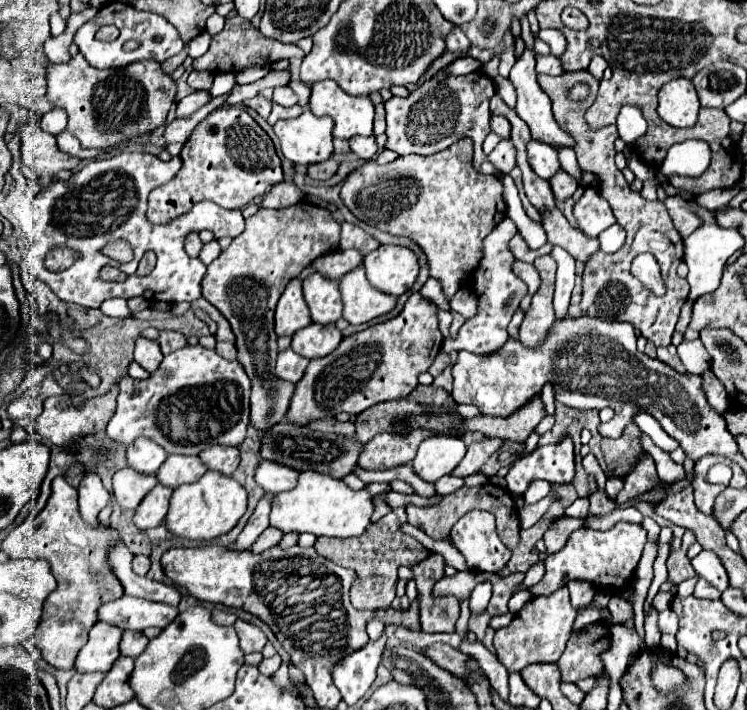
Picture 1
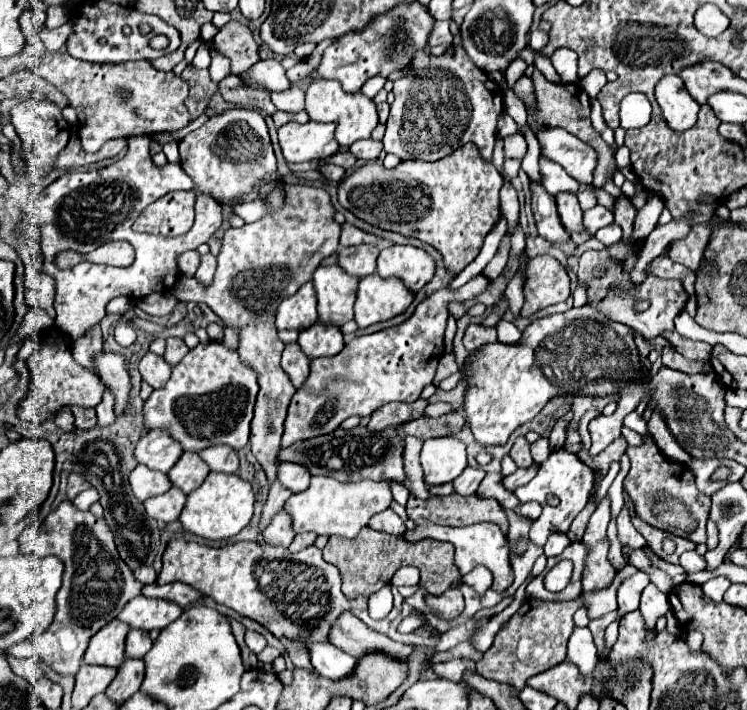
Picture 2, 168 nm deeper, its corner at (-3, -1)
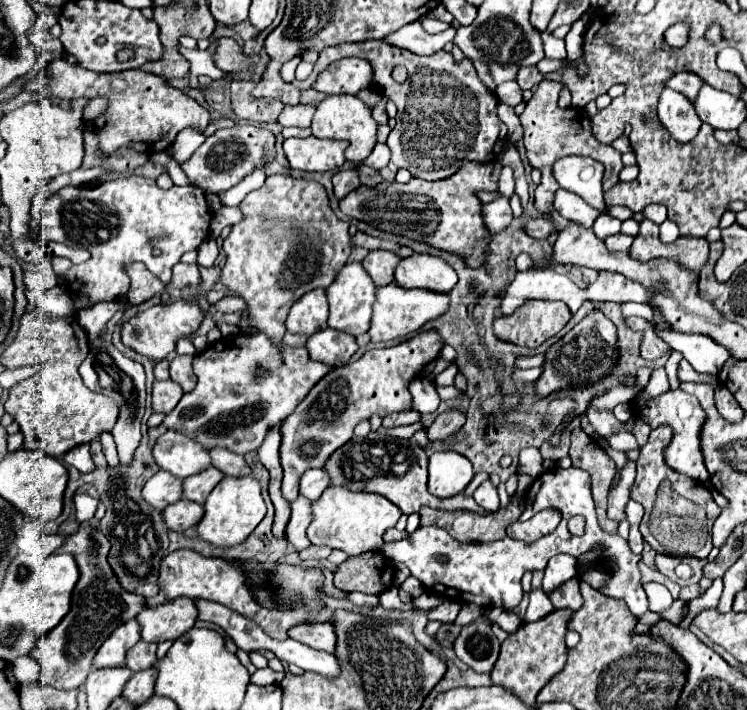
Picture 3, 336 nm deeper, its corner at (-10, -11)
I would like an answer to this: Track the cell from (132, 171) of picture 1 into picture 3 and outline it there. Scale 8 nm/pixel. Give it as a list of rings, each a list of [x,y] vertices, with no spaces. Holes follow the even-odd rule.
[[[124,177],[124,179],[112,179],[104,181],[92,187],[82,185],[68,185],[62,187],[58,193],[52,193],[42,207],[42,233],[46,241],[66,243],[70,247],[82,247],[90,251],[90,259],[82,265],[74,265],[72,261],[64,259],[52,261],[52,267],[58,275],[66,279],[66,287],[70,291],[86,293],[92,303],[100,301],[116,301],[118,297],[124,299],[130,287],[130,277],[126,275],[126,265],[142,261],[146,269],[150,269],[152,275],[156,275],[162,283],[168,283],[172,279],[172,267],[180,261],[180,257],[186,251],[198,249],[200,243],[208,237],[212,209],[206,203],[204,191],[200,187],[188,185],[188,187],[172,187],[168,191],[160,189],[154,179],[148,177]]]

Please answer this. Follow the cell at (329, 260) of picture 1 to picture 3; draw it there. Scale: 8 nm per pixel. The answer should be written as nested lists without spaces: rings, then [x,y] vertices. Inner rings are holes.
[[[370,251],[366,259],[362,261],[368,275],[374,279],[374,283],[388,285],[394,281],[394,269],[400,263],[400,257],[392,251]]]

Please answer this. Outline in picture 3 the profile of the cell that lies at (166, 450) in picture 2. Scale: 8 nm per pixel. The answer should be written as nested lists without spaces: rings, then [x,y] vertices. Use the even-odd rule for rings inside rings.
[[[166,431],[152,453],[160,469],[180,479],[196,475],[212,465],[208,449],[178,431]]]

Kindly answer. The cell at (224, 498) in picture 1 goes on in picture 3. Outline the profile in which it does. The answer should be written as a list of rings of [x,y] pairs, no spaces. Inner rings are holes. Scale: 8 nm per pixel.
[[[248,475],[248,477],[224,477],[218,487],[210,493],[210,497],[204,503],[204,517],[198,523],[198,535],[218,547],[234,547],[240,545],[254,527],[264,519],[266,505],[260,495],[260,483]]]

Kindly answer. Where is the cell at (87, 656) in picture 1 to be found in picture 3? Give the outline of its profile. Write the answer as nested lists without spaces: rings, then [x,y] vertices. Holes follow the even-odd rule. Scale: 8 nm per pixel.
[[[130,619],[122,625],[118,625],[112,635],[102,643],[94,657],[94,667],[104,669],[104,667],[120,667],[124,665],[126,651],[134,647],[140,641],[140,625],[136,619]]]

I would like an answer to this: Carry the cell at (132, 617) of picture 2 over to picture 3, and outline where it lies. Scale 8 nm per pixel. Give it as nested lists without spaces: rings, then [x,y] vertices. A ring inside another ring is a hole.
[[[176,597],[164,605],[144,607],[136,619],[140,623],[140,633],[144,641],[162,643],[166,639],[174,641],[182,637],[188,629],[194,627],[196,617],[196,601],[190,597]]]

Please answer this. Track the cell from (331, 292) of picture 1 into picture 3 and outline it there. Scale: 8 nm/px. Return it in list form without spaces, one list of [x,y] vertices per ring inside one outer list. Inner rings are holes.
[[[352,261],[346,263],[340,273],[336,275],[334,283],[326,289],[328,295],[328,303],[330,303],[330,319],[328,319],[328,327],[350,333],[350,335],[360,335],[366,333],[370,329],[370,319],[372,319],[372,305],[376,301],[376,285],[374,281],[368,277],[366,269],[362,267],[360,261]]]

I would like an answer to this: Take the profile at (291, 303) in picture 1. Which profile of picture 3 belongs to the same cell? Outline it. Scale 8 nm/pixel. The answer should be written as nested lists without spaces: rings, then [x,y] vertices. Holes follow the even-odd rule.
[[[314,289],[302,295],[288,313],[286,319],[286,329],[290,333],[304,333],[304,335],[314,335],[320,329],[328,327],[328,301],[326,301],[326,291],[324,289]]]

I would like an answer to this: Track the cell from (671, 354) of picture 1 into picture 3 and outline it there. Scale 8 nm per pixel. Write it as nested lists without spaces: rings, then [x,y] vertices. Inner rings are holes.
[[[682,359],[682,361],[680,361],[678,377],[680,377],[680,381],[704,381],[704,383],[714,381],[714,377],[712,377],[712,375],[700,375],[700,373],[696,373],[696,371],[692,369],[692,365],[690,365],[686,359]]]

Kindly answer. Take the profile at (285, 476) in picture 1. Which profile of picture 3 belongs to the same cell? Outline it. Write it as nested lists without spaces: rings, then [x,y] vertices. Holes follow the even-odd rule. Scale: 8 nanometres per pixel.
[[[308,469],[300,479],[300,495],[304,495],[310,501],[316,501],[328,485],[330,477],[324,469]]]

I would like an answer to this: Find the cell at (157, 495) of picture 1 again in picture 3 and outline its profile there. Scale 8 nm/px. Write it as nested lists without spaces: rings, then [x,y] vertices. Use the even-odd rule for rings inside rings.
[[[180,499],[174,505],[168,505],[164,509],[164,523],[172,531],[186,531],[188,527],[194,527],[200,523],[204,515],[204,505],[198,505],[188,499]]]

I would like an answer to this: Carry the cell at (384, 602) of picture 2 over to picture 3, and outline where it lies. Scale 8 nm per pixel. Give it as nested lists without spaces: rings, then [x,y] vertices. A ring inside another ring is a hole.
[[[390,587],[388,591],[384,591],[382,595],[380,595],[380,605],[384,607],[384,609],[400,609],[400,611],[404,611],[406,609],[406,605],[400,601],[400,597],[398,597],[398,589],[396,587]]]

